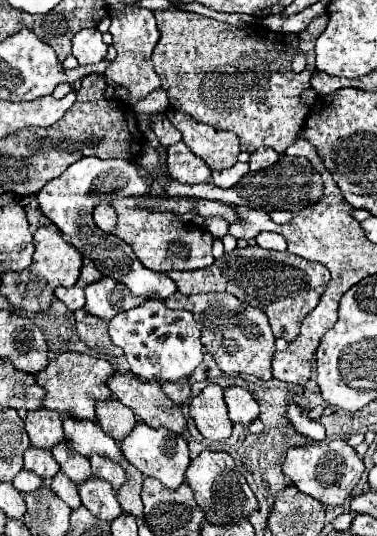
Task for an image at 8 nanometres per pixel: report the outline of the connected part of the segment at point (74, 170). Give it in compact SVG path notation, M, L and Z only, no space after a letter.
M82 158L82 160L74 162L58 178L46 182L46 186L36 194L36 200L38 200L44 216L58 226L58 230L64 234L64 238L70 244L74 244L82 256L86 256L94 262L94 266L100 270L102 276L108 276L116 282L126 284L126 288L132 292L132 296L142 296L146 300L152 300L152 298L166 300L178 290L176 282L172 282L172 278L168 278L162 272L146 270L142 266L142 262L136 258L134 250L124 240L120 240L114 234L102 232L92 220L94 206L98 202L102 202L102 200L112 202L116 198L126 198L126 196L142 196L142 194L150 192L150 186L152 186L152 182L146 182L136 174L134 162Z

